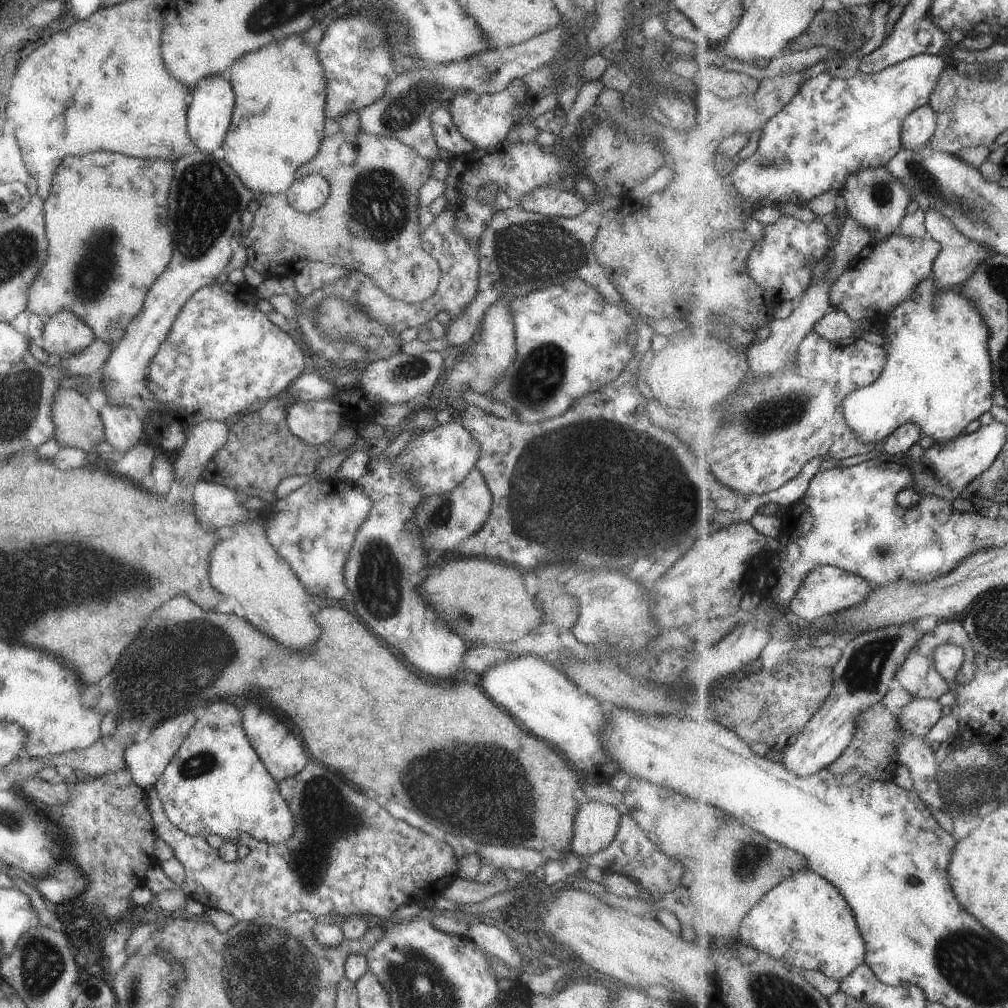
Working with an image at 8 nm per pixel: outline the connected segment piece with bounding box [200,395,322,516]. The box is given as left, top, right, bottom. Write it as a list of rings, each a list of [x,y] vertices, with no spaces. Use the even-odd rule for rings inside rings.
[[[284,395],[271,397],[259,410],[243,412],[229,424],[226,441],[204,464],[200,478],[246,496],[257,496],[268,503],[259,516],[264,516],[273,506],[275,487],[283,478],[296,474],[312,476],[321,459],[321,449],[290,434],[285,422],[288,402]],[[283,400],[283,406],[281,402]]]

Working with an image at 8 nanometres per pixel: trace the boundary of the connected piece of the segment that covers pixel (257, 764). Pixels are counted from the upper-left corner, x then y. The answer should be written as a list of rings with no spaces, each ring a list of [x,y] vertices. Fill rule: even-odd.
[[[215,701],[209,708],[199,711],[195,724],[151,789],[157,793],[167,820],[188,835],[203,838],[219,835],[228,841],[238,841],[241,835],[249,835],[274,845],[287,840],[295,828],[287,803],[279,794],[278,782],[270,777],[245,736],[239,709],[227,702]]]

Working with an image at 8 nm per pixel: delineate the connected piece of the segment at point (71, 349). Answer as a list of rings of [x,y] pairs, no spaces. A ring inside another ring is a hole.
[[[60,310],[43,323],[41,348],[59,359],[80,353],[95,340],[92,330],[72,312]]]

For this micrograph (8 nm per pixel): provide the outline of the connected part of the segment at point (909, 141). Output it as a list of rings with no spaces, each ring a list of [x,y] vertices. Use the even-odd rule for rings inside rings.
[[[927,104],[911,113],[904,122],[902,130],[903,148],[922,151],[929,146],[931,137],[936,133],[938,116],[934,108]]]

